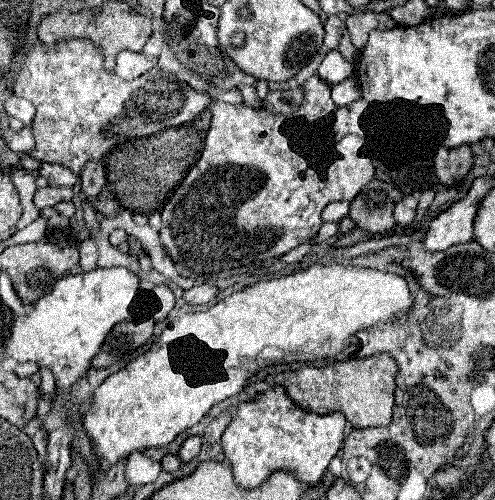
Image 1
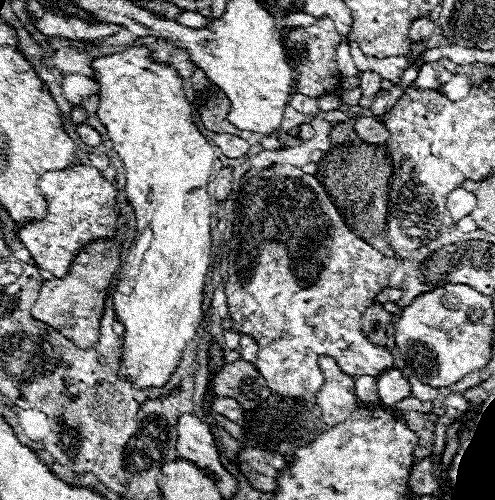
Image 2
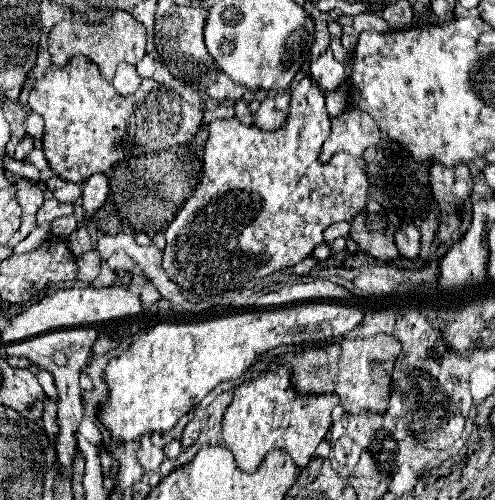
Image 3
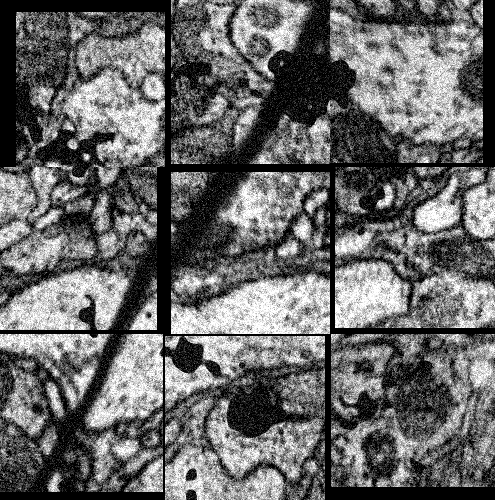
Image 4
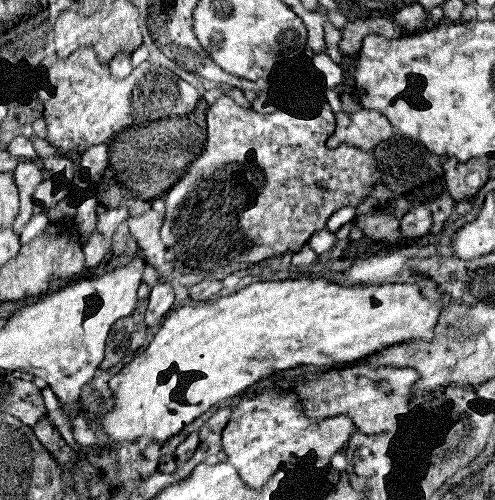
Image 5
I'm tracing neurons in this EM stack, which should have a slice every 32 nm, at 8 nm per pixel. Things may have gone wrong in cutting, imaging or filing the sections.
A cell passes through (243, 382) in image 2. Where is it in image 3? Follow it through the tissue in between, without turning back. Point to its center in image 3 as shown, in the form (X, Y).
(372, 233)

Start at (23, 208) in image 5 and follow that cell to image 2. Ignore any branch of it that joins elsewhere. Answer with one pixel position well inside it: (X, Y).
(390, 68)

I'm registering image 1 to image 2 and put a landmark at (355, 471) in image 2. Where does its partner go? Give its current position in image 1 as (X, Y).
(422, 80)

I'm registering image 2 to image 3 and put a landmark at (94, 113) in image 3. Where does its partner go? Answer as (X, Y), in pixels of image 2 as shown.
(442, 155)

